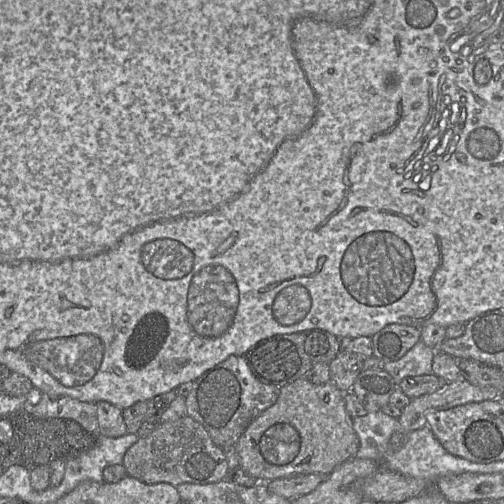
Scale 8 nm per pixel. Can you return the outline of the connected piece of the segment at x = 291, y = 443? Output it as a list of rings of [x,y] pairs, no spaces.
[[[304,377],[283,386],[277,401],[249,423],[235,446],[239,467],[259,482],[269,482],[305,474],[320,474],[326,478],[337,466],[356,457],[359,438],[353,429],[353,419],[346,411],[344,393],[331,381],[314,384]]]

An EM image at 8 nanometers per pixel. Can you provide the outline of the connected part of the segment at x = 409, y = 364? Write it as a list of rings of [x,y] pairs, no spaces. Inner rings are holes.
[[[420,340],[399,360],[385,363],[384,370],[389,373],[398,386],[406,377],[431,374],[435,352],[436,349],[427,346]]]

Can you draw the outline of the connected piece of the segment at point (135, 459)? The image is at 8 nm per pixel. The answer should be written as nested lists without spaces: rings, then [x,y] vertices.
[[[188,415],[174,421],[162,423],[147,436],[139,438],[126,451],[122,464],[127,475],[142,482],[147,484],[169,483],[175,487],[182,483],[215,483],[225,479],[229,470],[223,449],[213,442],[209,433],[199,422]]]

